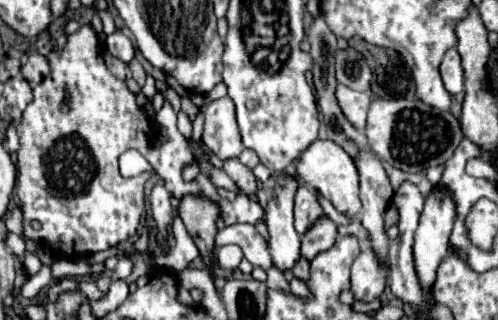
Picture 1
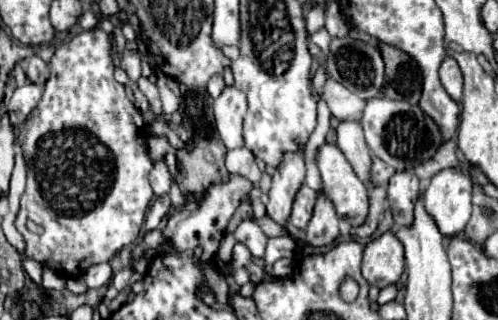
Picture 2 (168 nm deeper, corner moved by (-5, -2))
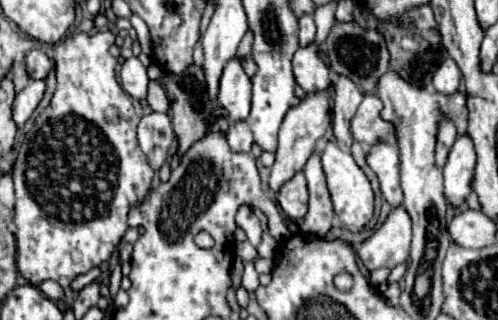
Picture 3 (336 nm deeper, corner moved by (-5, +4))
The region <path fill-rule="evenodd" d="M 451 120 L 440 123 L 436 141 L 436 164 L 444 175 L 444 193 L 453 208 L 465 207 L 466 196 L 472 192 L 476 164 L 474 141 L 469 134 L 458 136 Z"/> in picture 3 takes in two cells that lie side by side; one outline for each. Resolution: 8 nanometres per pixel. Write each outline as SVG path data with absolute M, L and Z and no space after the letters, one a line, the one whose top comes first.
M443 120L440 123L436 141L436 164L439 168L444 167L449 150L453 147L454 141L457 140L458 131L455 128L455 124L451 120Z
M469 134L457 136L442 167L444 193L453 208L465 207L466 196L472 192L472 179L476 164L474 141Z

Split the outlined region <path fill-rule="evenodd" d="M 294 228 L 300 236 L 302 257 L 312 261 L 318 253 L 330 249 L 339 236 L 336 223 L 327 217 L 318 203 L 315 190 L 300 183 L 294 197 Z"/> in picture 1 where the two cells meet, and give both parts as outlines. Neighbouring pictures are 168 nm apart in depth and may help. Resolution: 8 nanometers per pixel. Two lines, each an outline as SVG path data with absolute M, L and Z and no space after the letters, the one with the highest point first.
M300 183L294 197L294 228L299 236L308 232L316 220L325 215L322 206L318 203L315 190Z
M326 215L316 220L316 224L300 236L302 257L312 261L318 253L330 249L339 236L337 229L339 229L339 226L336 226L336 223Z

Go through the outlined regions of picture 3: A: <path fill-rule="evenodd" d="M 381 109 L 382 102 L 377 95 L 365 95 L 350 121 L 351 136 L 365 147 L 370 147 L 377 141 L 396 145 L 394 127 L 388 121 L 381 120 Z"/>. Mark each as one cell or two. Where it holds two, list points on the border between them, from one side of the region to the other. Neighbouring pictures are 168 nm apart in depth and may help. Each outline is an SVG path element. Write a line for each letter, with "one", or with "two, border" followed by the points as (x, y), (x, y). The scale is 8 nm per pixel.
A: one

